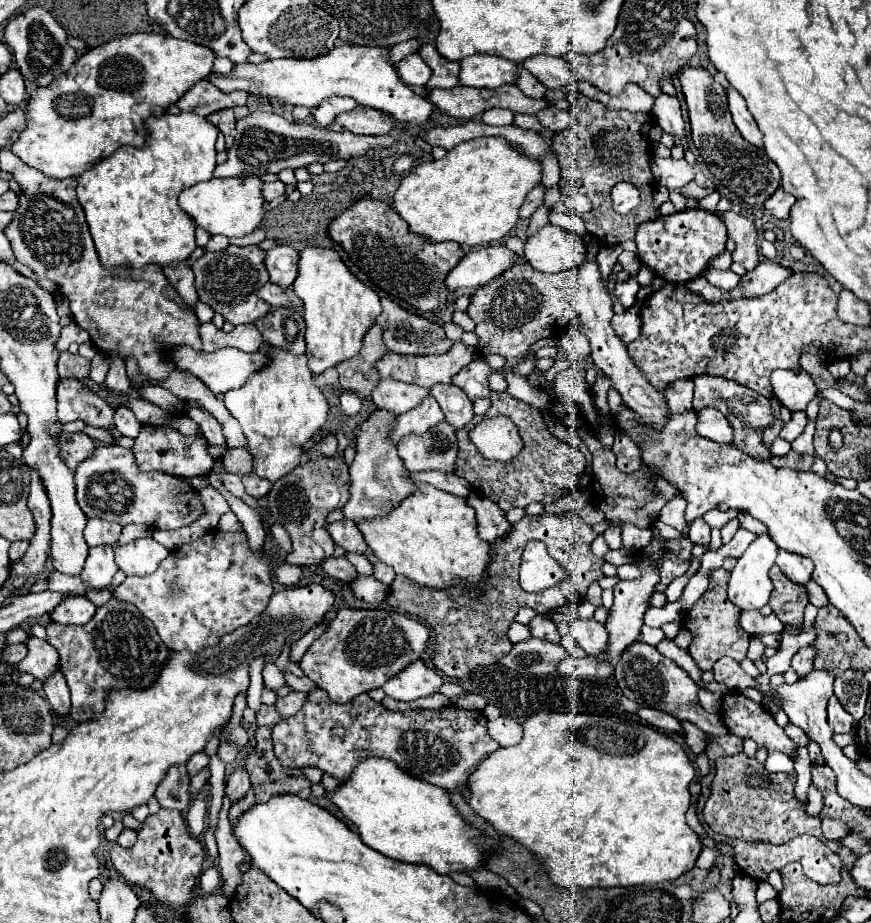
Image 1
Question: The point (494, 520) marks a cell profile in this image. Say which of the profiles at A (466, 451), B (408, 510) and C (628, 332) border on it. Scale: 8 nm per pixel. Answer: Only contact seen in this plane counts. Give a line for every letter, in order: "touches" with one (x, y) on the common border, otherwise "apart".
A: touches (491, 501)
B: touches (475, 522)
C: apart

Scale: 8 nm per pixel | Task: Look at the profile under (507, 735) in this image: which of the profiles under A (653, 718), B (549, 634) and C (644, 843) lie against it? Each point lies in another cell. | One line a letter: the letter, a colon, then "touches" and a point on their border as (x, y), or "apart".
A: apart
B: apart
C: touches (519, 740)

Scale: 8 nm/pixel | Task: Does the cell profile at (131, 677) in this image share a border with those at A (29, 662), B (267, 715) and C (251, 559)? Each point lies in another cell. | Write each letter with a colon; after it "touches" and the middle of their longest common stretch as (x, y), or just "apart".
A: touches (55, 649)
B: apart
C: touches (145, 617)

